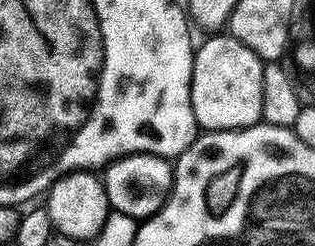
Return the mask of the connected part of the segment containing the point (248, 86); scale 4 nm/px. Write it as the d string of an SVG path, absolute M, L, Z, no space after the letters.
M221 32L218 38L209 38L196 47L193 56L193 79L191 80L191 104L197 117L198 127L210 130L244 130L262 121L263 72L265 66L251 48L244 46L238 38Z

